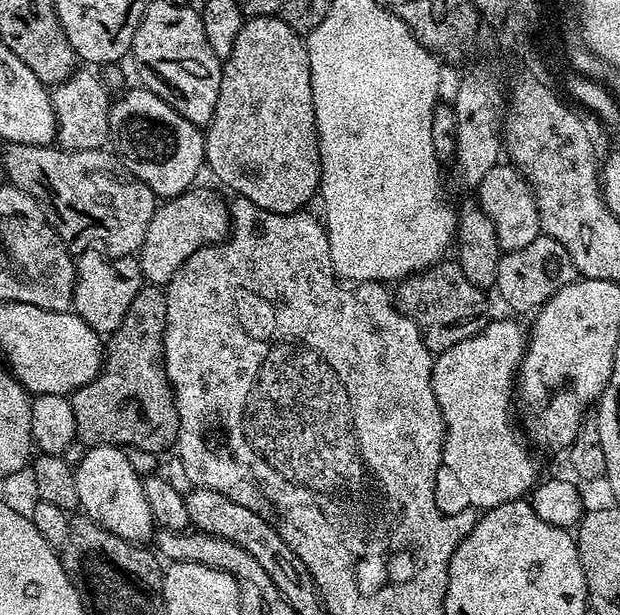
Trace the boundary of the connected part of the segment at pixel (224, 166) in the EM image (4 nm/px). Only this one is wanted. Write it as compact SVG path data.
M248 17L237 44L222 63L223 75L217 108L205 127L205 166L232 191L247 198L257 208L278 214L298 214L319 193L321 156L319 133L315 131L315 109L311 91L311 69L306 41L298 30L289 28L279 18Z

